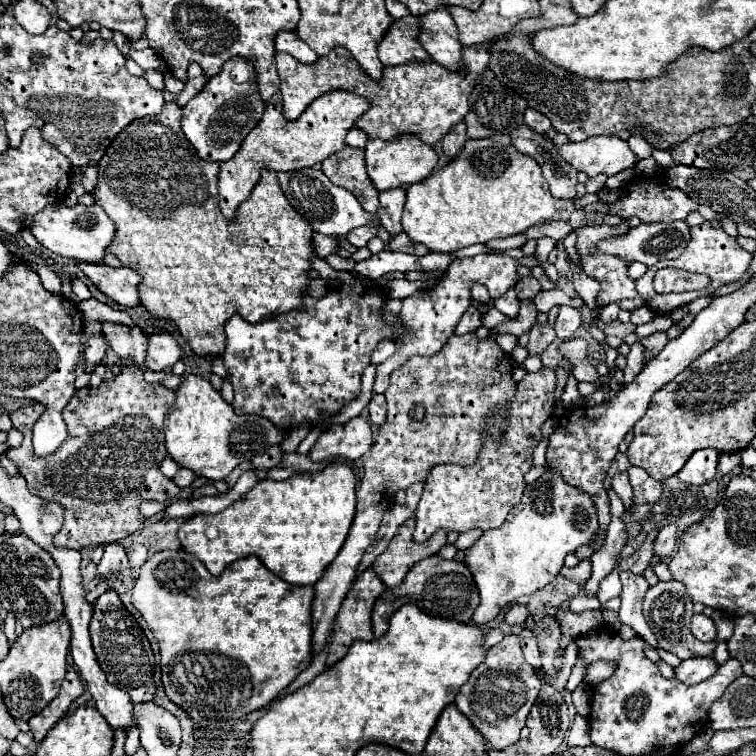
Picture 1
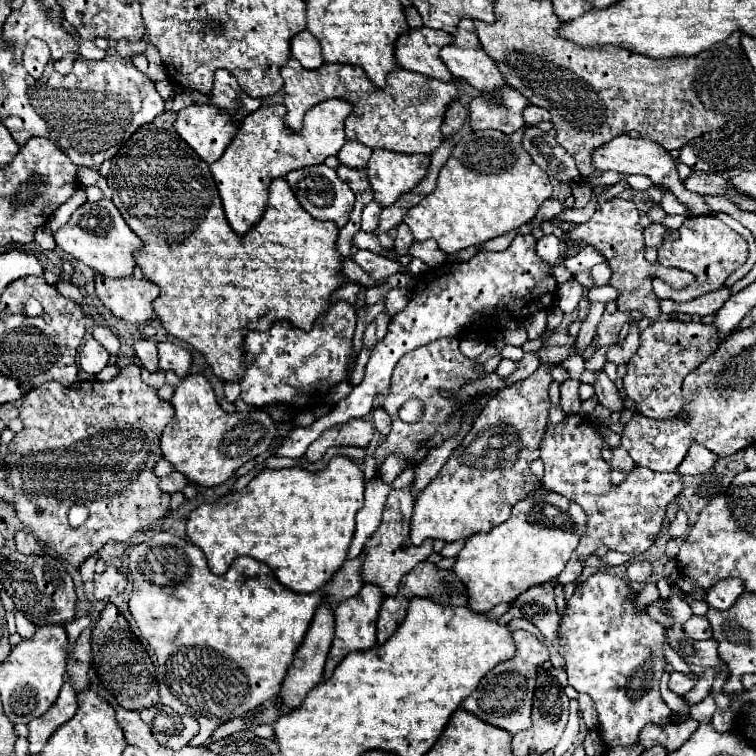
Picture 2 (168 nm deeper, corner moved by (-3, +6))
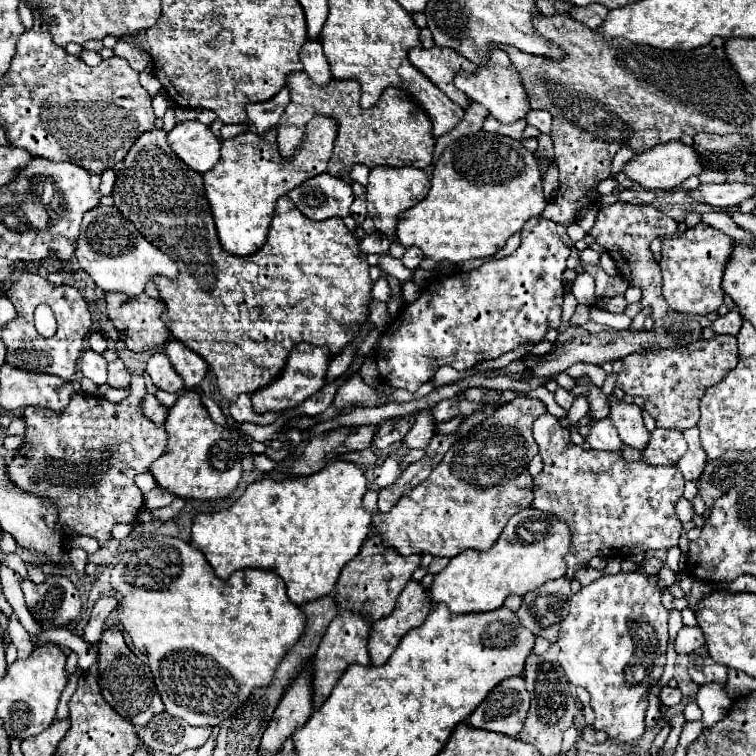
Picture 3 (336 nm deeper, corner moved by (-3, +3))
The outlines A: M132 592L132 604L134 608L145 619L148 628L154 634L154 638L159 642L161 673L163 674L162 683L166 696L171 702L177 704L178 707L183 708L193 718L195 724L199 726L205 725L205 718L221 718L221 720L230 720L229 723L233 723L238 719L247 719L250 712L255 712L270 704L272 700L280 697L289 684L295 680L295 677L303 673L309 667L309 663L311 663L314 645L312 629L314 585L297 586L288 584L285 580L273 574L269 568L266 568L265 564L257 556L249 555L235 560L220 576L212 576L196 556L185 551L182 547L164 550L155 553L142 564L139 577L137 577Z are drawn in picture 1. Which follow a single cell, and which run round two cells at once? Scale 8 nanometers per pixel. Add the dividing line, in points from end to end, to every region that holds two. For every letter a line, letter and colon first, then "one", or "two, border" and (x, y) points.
A: one

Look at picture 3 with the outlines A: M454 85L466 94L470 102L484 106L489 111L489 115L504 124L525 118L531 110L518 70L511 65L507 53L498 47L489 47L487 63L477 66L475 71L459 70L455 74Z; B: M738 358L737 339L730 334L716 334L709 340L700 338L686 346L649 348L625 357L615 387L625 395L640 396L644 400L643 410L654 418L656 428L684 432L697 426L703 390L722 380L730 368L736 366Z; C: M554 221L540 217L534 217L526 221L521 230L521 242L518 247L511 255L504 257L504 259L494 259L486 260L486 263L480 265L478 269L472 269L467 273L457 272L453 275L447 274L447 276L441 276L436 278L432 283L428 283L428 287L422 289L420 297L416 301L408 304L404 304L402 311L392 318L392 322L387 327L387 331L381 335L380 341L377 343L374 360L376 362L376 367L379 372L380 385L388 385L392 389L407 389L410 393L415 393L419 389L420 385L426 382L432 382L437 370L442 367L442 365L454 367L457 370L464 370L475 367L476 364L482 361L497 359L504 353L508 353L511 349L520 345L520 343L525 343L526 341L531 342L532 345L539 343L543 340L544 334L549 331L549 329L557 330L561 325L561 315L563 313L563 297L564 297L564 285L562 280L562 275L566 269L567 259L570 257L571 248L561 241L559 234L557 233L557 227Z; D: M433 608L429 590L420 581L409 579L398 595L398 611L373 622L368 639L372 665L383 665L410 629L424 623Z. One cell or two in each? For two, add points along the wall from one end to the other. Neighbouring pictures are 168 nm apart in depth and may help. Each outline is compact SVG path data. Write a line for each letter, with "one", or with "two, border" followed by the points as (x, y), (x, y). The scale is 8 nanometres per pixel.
A: one
B: one
C: one
D: one

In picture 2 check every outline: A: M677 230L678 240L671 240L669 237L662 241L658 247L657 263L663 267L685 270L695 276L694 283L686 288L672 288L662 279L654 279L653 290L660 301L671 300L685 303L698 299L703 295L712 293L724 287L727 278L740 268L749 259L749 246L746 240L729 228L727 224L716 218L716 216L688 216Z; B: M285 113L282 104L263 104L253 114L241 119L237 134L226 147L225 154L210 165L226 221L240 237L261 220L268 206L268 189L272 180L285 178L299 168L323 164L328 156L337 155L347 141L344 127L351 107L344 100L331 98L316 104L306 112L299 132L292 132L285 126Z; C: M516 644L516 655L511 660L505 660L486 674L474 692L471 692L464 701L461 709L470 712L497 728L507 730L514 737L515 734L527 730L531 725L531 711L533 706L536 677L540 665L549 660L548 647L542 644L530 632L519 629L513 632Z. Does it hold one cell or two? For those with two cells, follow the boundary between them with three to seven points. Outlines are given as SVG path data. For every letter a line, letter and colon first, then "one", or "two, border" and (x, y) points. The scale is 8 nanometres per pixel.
A: one
B: one
C: one

